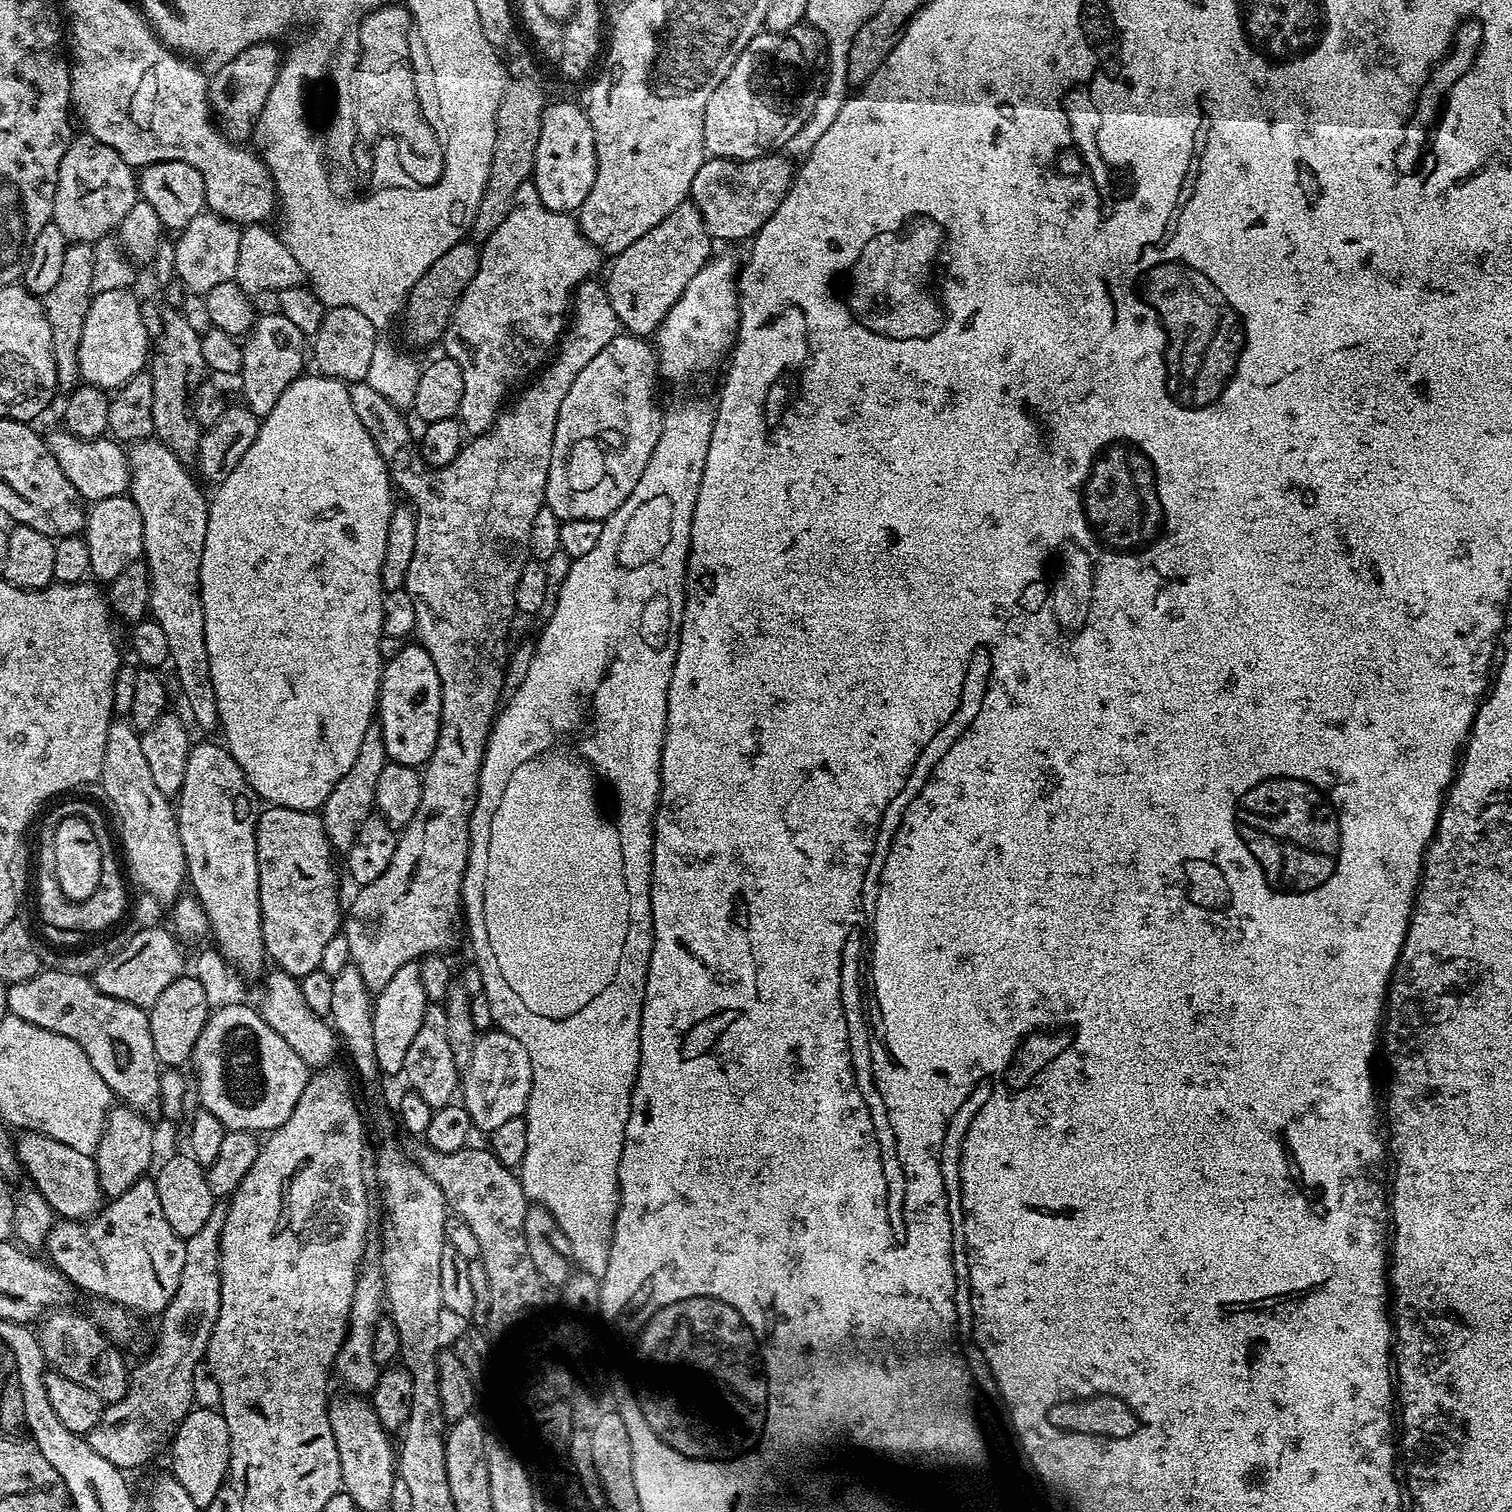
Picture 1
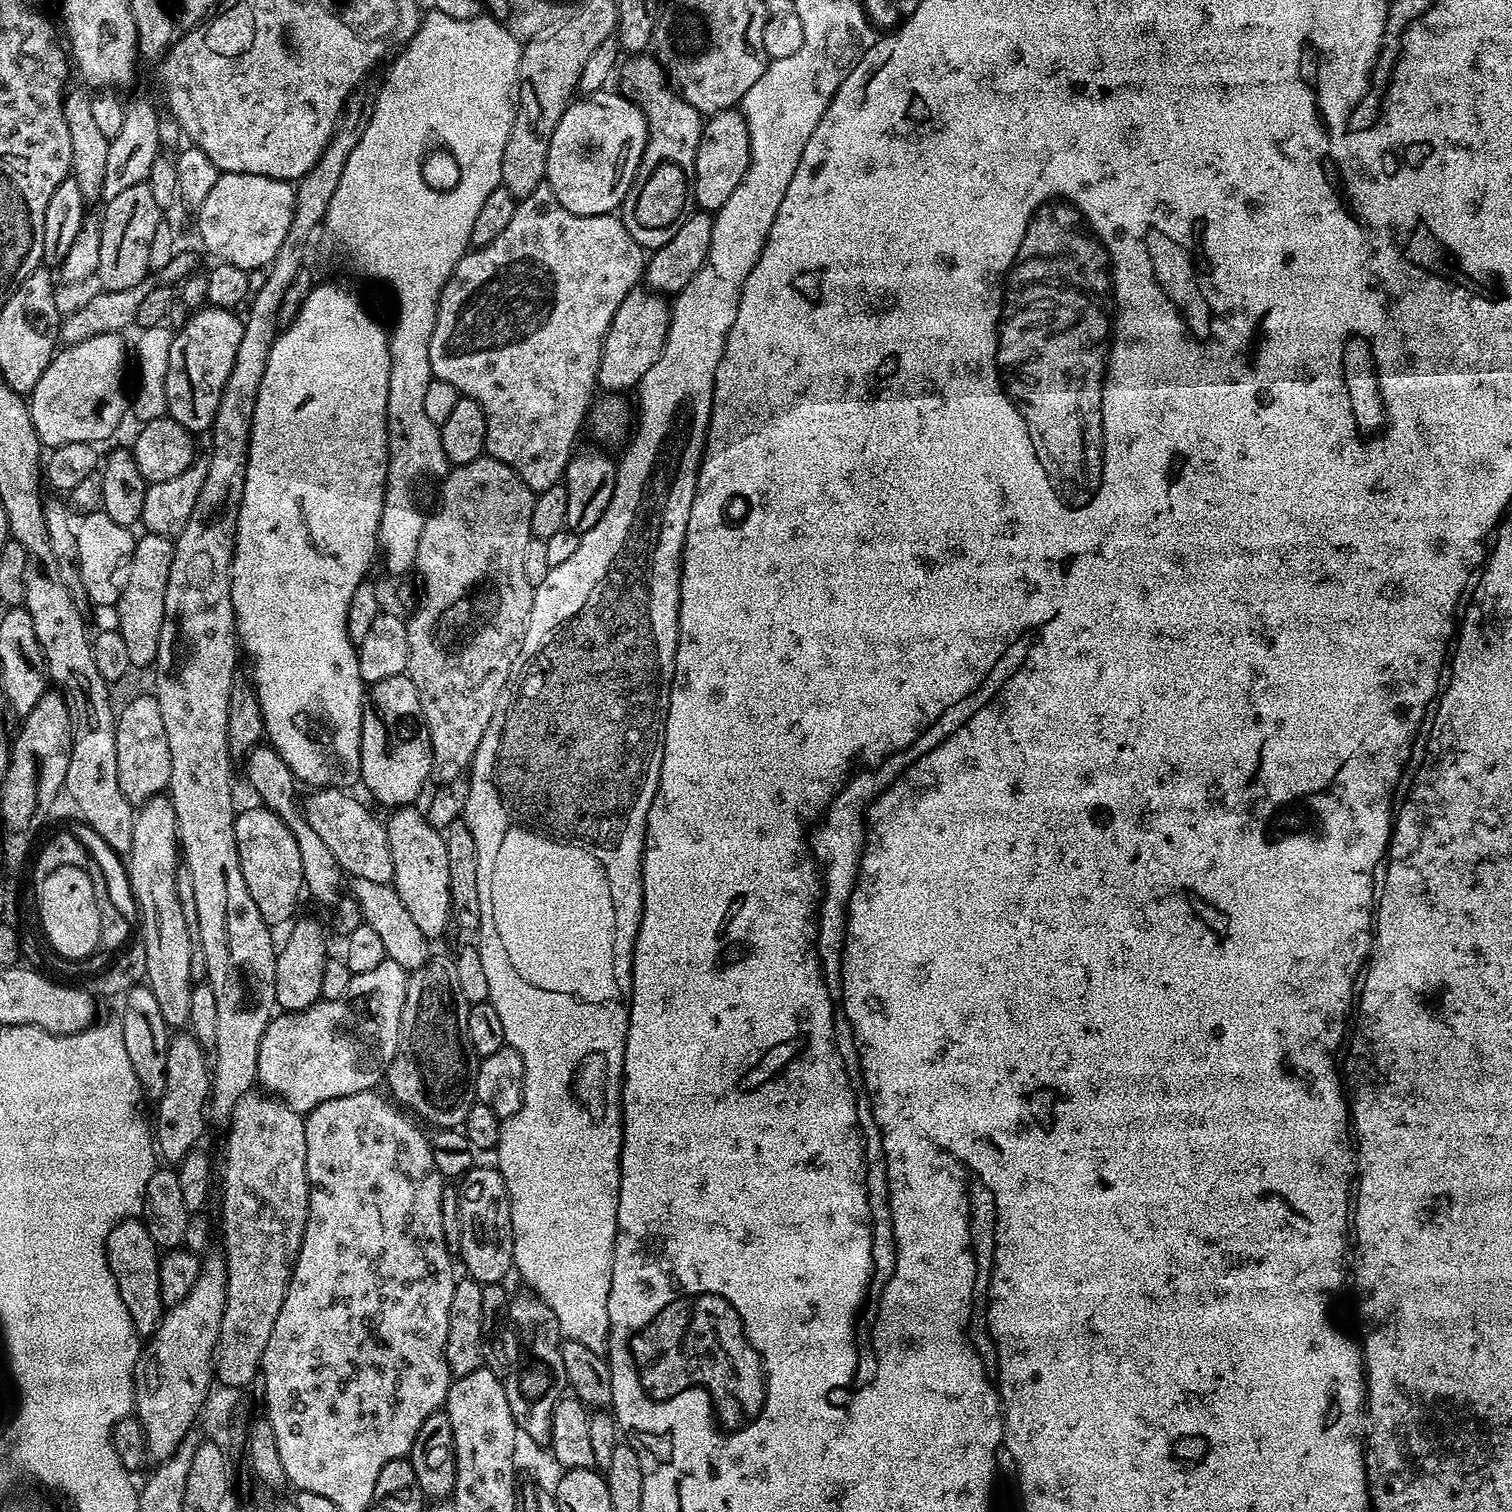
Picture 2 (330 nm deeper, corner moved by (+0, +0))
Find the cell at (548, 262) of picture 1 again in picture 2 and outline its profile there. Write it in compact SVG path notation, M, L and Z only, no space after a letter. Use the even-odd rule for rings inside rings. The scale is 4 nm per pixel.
M545 182L539 184L529 196L523 197L517 203L514 218L510 218L506 230L502 230L502 234L498 234L494 242L490 242L485 248L469 251L464 259L458 262L451 278L440 291L434 334L430 338L430 366L433 377L442 382L450 382L450 386L457 388L461 396L469 396L471 400L480 403L486 414L485 453L514 469L518 478L526 482L526 486L533 494L550 490L550 486L561 483L564 479L564 471L568 469L568 462L574 455L572 447L580 436L580 427L583 424L585 427L589 419L590 409L598 392L596 375L600 369L600 355L604 353L604 335L608 332L618 306L622 306L622 298L626 298L626 294L630 294L630 290L641 283L645 267L645 249L641 248L638 242L634 242L630 230L626 230L624 221L619 215L570 214L570 210L566 210L566 206L562 206L562 202L554 198L554 190Z

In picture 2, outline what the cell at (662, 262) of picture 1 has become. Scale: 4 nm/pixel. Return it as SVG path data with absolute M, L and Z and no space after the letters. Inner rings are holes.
M637 286L622 298L622 306L618 306L604 335L604 353L600 355L600 369L596 375L596 383L605 393L624 394L627 388L635 389L639 385L646 370L650 370L662 354L669 319L670 304L661 293Z

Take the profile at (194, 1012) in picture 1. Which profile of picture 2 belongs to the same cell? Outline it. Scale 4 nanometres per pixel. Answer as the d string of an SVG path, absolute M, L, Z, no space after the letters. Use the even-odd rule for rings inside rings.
M176 1034L168 1041L166 1086L155 1105L154 1144L159 1159L172 1166L178 1165L199 1145L196 1143L204 1132L206 1105L210 1100L210 1060L204 1056L206 1050L190 1034Z

